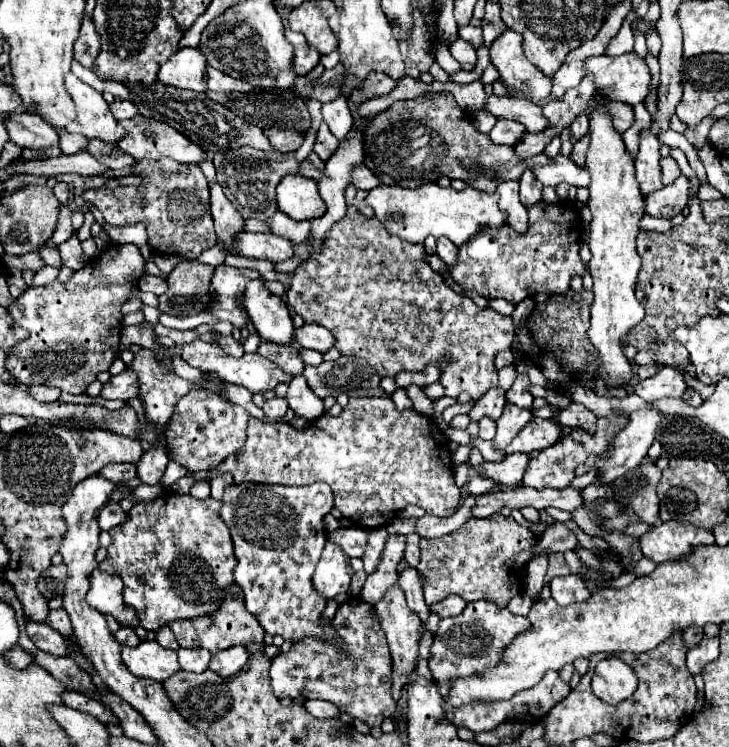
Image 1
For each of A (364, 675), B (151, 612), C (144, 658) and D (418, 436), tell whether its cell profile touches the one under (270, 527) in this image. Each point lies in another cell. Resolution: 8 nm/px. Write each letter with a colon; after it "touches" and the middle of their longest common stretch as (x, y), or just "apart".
A: touches (328, 644)
B: touches (231, 540)
C: apart
D: touches (292, 485)

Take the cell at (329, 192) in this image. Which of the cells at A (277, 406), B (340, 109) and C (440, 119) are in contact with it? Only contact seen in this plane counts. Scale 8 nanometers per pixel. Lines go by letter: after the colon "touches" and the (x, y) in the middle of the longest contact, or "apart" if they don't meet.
A: apart
B: touches (347, 135)
C: touches (362, 144)

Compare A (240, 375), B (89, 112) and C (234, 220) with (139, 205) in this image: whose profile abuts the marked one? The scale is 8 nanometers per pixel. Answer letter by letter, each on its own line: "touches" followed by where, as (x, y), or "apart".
A: apart
B: apart
C: touches (210, 212)

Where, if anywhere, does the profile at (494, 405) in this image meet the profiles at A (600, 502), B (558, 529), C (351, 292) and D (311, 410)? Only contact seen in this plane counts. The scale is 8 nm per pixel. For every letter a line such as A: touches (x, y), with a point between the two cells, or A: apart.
A: apart
B: apart
C: touches (486, 392)
D: apart

